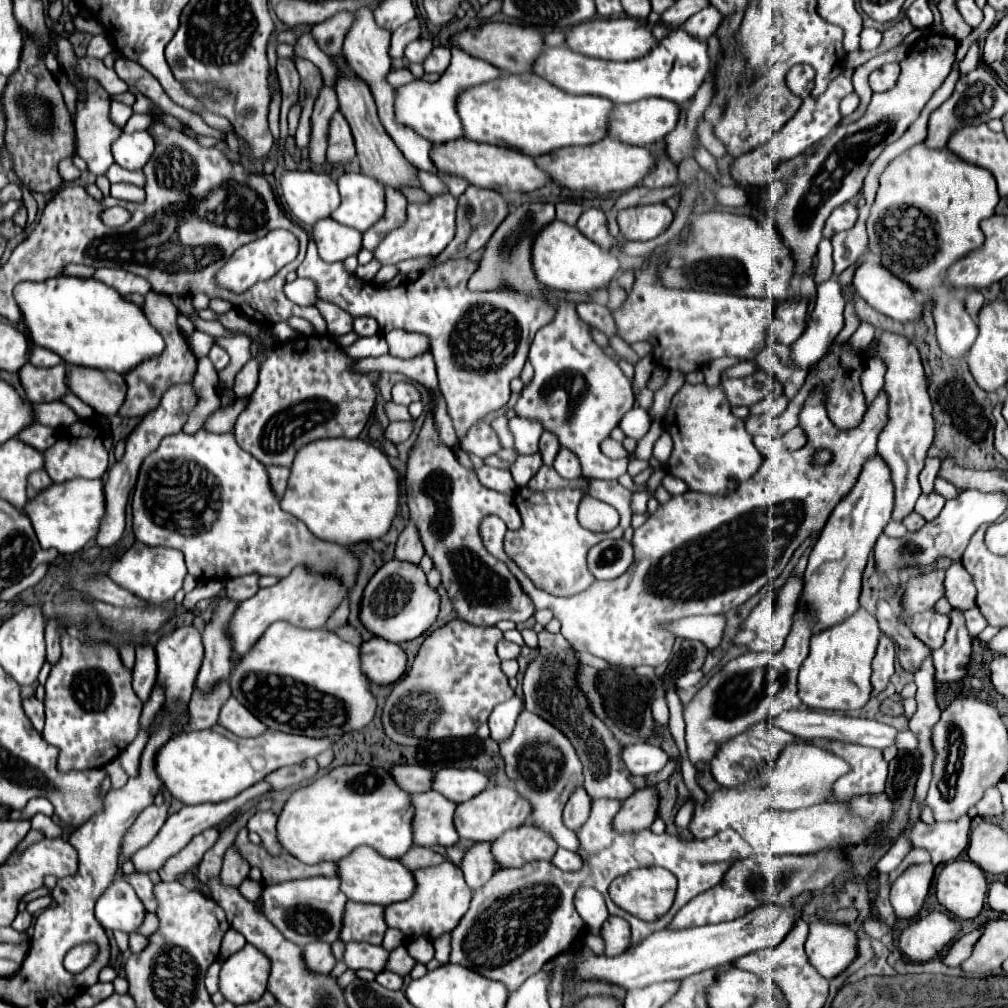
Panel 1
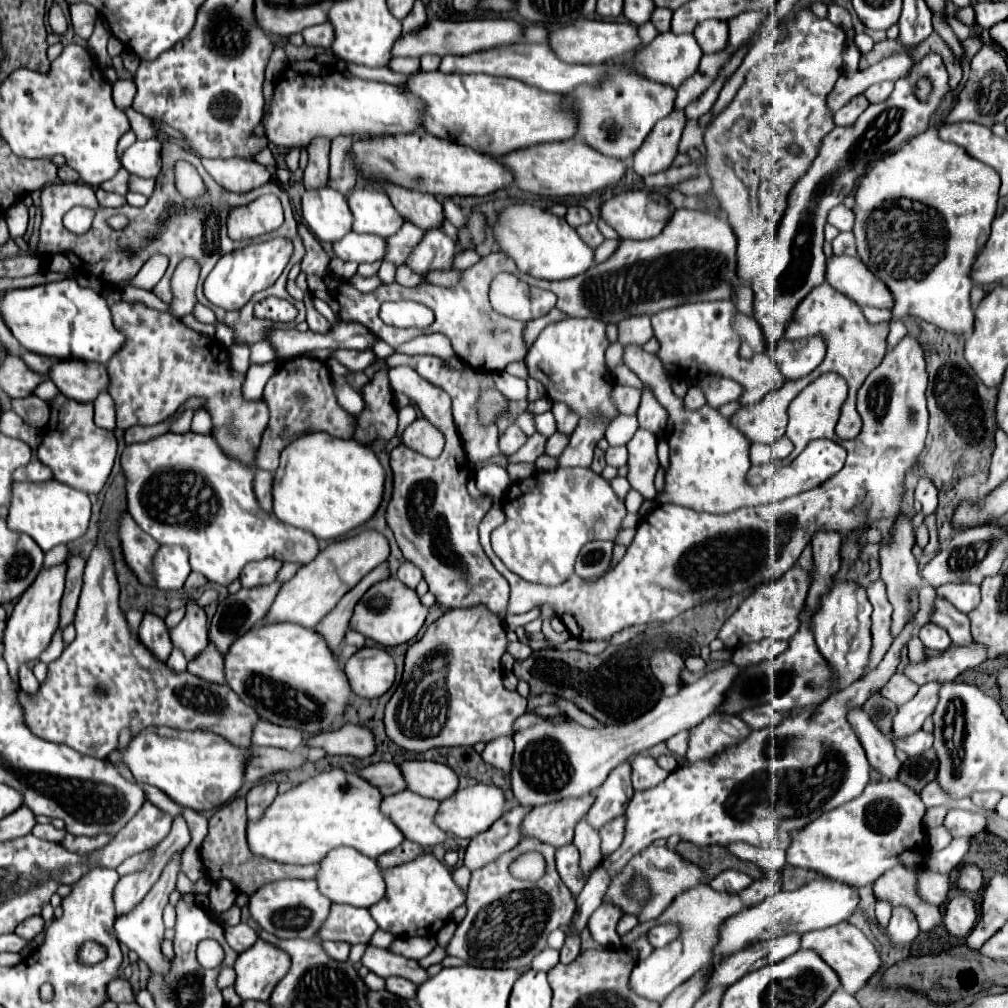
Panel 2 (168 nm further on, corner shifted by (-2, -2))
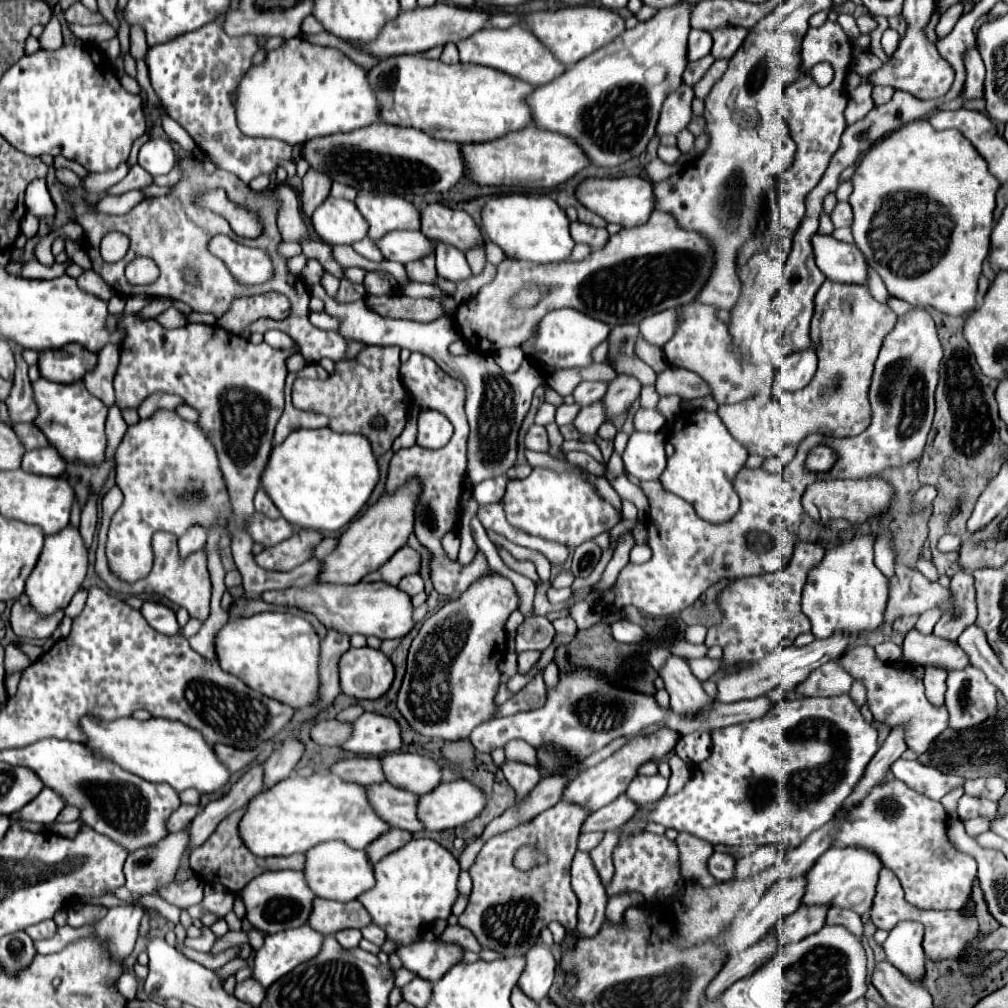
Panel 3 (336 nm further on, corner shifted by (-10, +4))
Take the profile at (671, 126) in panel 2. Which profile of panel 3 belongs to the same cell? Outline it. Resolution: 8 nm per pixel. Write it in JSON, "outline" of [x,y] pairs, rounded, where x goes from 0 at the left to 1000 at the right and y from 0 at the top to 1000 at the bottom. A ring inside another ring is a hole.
{"outline":[[[676,83],[672,91],[666,91],[660,97],[660,103],[656,107],[656,117],[652,123],[652,133],[672,133],[674,129],[682,127],[686,119],[686,99],[688,99],[688,87],[684,83]]]}

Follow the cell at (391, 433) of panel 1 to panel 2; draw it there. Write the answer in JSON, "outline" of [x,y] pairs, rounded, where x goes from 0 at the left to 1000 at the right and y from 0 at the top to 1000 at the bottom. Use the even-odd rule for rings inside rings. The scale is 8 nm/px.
{"outline":[[[414,415],[410,421],[406,421],[398,433],[400,440],[426,452],[426,454],[434,454],[439,446],[439,431],[434,429],[434,425],[430,425],[422,415]]]}

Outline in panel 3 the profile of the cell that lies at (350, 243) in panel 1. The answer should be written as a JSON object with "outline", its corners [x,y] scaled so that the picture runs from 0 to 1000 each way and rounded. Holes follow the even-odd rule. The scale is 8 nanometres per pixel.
{"outline":[[[386,230],[374,238],[378,252],[384,258],[404,262],[406,258],[418,258],[432,248],[432,242],[420,234],[420,230]]]}

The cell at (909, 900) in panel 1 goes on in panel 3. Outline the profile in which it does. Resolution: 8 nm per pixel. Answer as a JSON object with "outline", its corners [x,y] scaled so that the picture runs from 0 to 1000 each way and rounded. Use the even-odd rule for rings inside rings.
{"outline":[[[892,915],[876,935],[878,952],[910,976],[916,976],[918,970],[918,944],[914,935],[916,919],[912,915]]]}

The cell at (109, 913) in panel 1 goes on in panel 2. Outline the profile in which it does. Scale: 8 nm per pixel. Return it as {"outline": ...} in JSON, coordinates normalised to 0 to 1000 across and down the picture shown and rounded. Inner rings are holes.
{"outline":[[[176,847],[162,863],[162,871],[158,871],[158,875],[148,883],[148,887],[128,905],[128,907],[120,907],[114,913],[114,929],[118,935],[122,935],[128,942],[134,942],[136,948],[146,954],[150,964],[164,964],[168,954],[164,952],[164,948],[160,946],[160,935],[162,935],[162,901],[168,895],[168,885],[174,881],[174,873],[176,873],[176,865],[178,865],[178,851],[180,847]]]}

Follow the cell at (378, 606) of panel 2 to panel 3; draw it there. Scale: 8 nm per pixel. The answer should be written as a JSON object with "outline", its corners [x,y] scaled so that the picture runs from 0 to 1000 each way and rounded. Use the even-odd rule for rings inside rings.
{"outline":[[[370,577],[370,579],[313,579],[305,583],[285,583],[285,585],[267,585],[261,587],[259,593],[269,599],[277,601],[293,601],[297,605],[309,607],[324,625],[330,623],[334,627],[342,627],[344,631],[360,629],[360,631],[374,631],[378,635],[384,633],[400,633],[410,623],[410,601],[408,593],[396,585],[394,581]]]}

